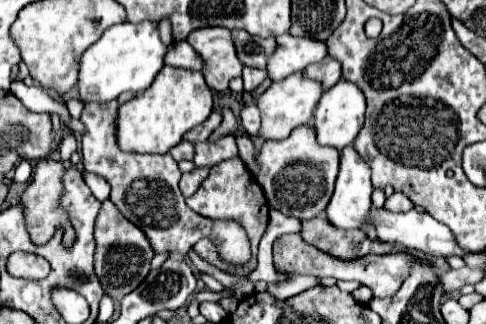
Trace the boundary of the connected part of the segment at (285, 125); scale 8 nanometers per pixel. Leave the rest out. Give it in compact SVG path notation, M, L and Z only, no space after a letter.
M295 72L291 74L289 78L285 80L279 80L279 82L273 82L263 94L261 98L257 100L257 106L261 110L261 132L259 136L265 138L265 140L279 140L279 138L287 138L297 126L303 126L307 124L313 114L315 114L315 106L319 104L319 98L323 94L323 86L319 86L319 82L307 78L305 74L301 72Z

